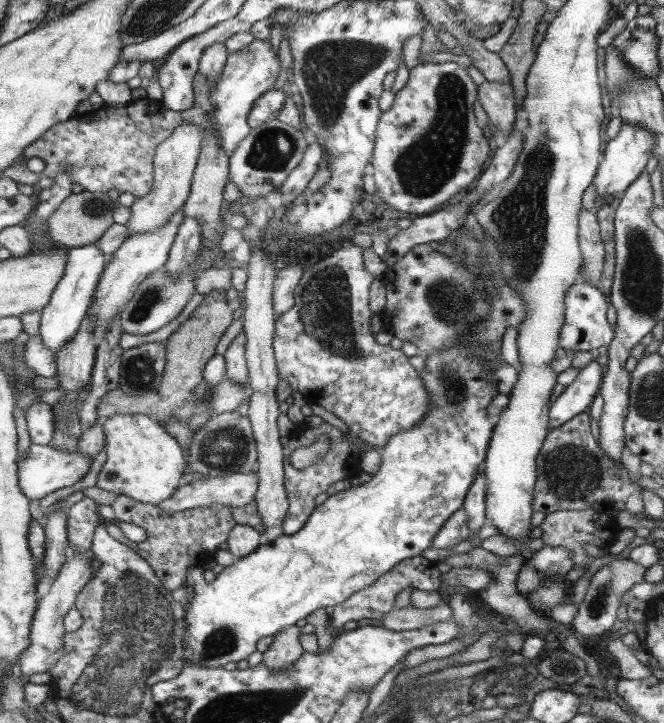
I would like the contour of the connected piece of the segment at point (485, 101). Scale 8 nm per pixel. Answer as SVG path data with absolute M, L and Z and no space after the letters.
M486 81L478 87L478 100L490 119L490 125L501 132L500 136L507 139L518 118L514 86L510 83Z

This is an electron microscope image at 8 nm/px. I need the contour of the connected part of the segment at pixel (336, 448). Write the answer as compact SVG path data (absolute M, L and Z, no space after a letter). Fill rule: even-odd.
M324 422L318 427L308 425L302 427L297 434L290 438L288 445L283 447L283 453L286 458L286 463L284 464L285 490L287 492L288 501L290 502L288 515L284 523L282 523L285 535L291 536L296 534L296 532L301 531L301 528L309 521L308 514L315 512L314 508L316 508L314 502L312 502L312 498L316 498L318 494L326 494L326 491L334 482L346 478L346 474L348 474L346 462L348 462L348 458L350 458L350 447L353 444L354 442L344 432L340 431L339 428L330 425L328 422ZM322 434L326 434L326 436L330 438L330 450L324 454L324 457L322 457L318 463L314 463L308 468L304 468L303 470L294 468L292 461L289 461L292 452L296 449L310 446L310 444L313 444L314 440L316 440L318 436L322 436Z

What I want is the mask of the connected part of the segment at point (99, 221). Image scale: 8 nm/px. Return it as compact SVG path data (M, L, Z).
M81 191L80 193L72 193L57 211L46 222L46 229L52 237L52 241L58 244L61 248L80 248L88 244L94 244L114 222L114 210L120 204L114 202L108 193L104 192L88 192Z

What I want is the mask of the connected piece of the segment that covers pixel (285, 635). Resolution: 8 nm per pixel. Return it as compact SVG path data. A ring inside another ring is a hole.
M294 625L274 635L274 642L263 653L261 664L268 666L272 672L282 672L292 666L300 656L305 654L300 644L300 628Z

